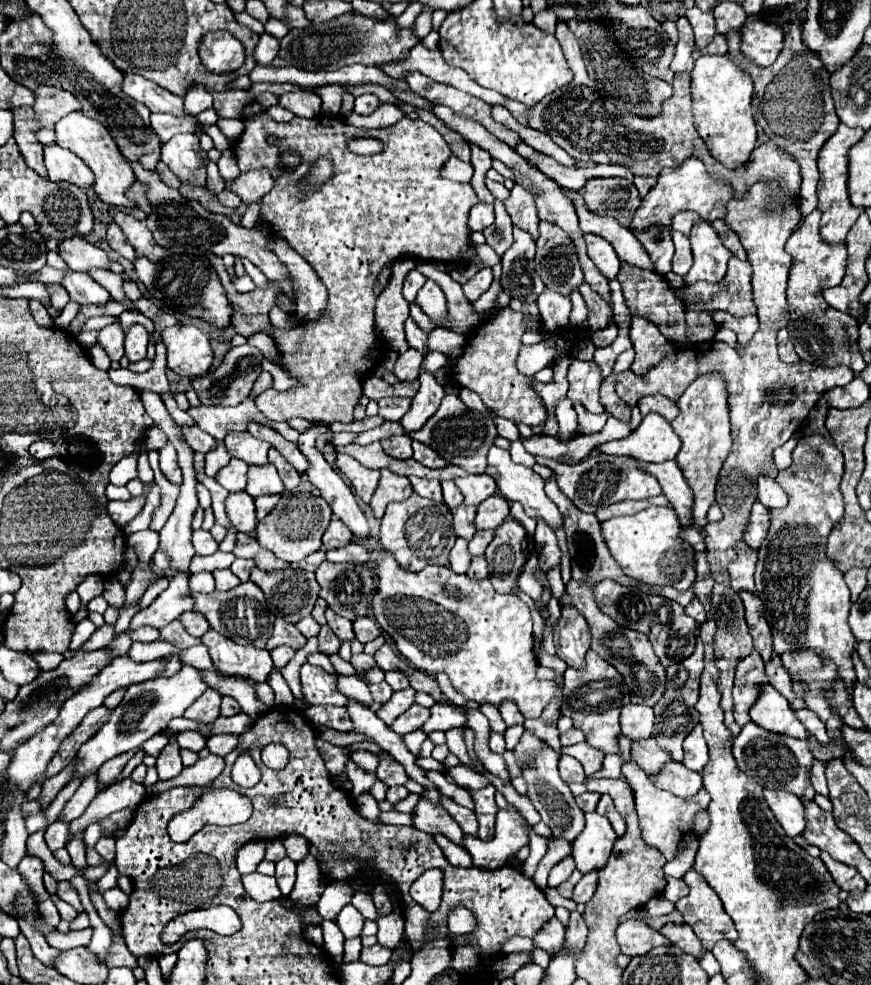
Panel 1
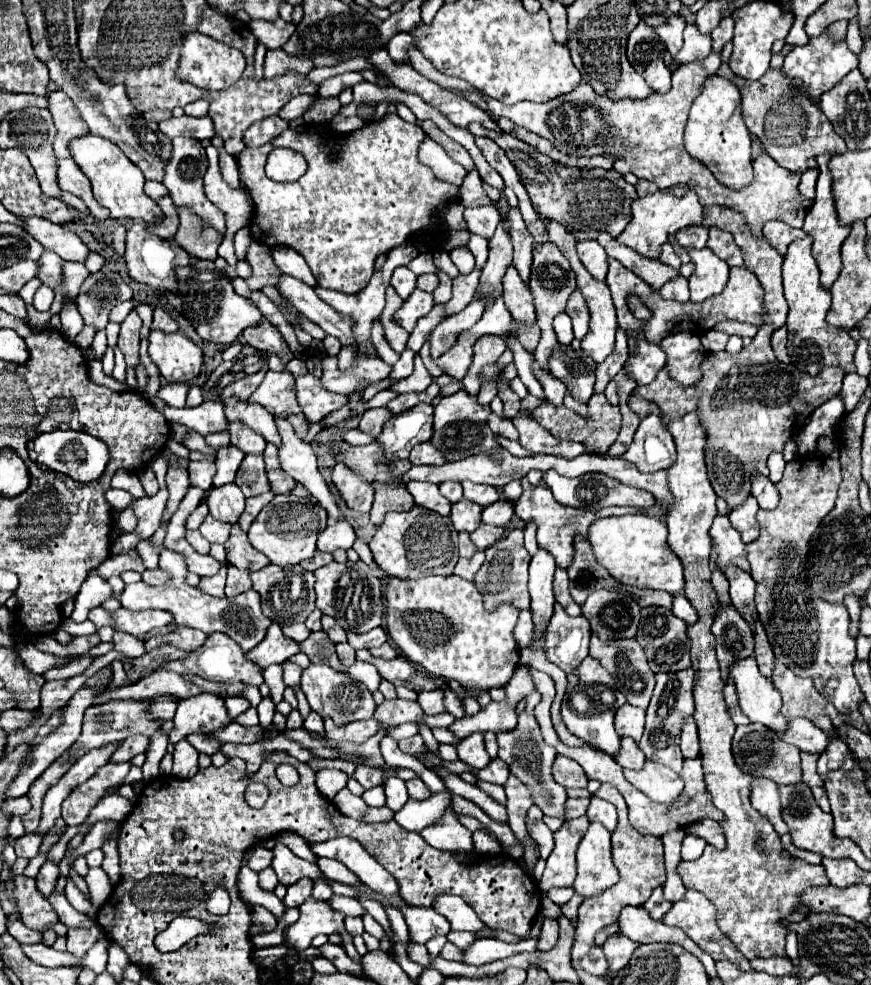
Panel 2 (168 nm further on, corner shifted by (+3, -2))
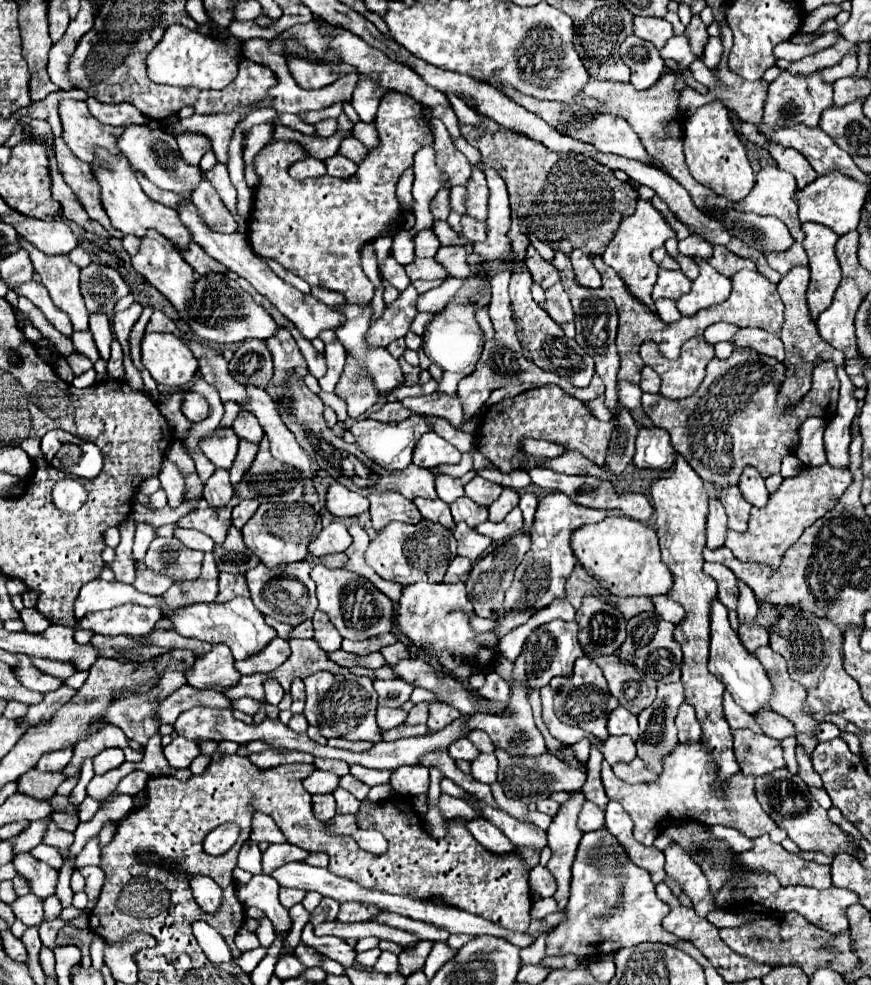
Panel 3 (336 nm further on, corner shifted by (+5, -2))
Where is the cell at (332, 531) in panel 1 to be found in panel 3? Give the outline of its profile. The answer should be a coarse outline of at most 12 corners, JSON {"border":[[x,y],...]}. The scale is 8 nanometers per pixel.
{"border":[[331,522],[309,544],[321,558],[345,552],[351,536],[341,522]]}

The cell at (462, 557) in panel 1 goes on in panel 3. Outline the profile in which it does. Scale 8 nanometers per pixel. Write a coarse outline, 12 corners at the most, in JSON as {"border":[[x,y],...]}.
{"border":[[467,524],[453,532],[457,552],[477,562],[491,538]]}

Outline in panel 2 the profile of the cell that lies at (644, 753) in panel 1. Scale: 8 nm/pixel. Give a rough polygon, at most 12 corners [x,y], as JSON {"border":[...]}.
{"border":[[623,738],[617,756],[623,768],[639,770],[645,756],[635,740]]}

